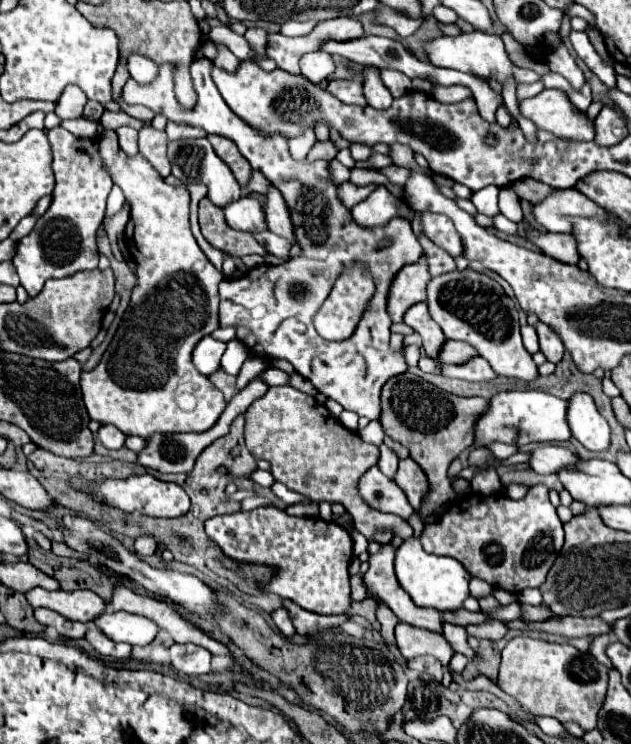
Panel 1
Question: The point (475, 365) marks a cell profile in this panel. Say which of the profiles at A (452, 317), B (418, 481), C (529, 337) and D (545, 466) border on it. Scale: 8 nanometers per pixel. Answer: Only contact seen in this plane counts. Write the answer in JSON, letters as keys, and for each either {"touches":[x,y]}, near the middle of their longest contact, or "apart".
{"A":{"touches":[489,364]},"B":"apart","C":"apart","D":"apart"}

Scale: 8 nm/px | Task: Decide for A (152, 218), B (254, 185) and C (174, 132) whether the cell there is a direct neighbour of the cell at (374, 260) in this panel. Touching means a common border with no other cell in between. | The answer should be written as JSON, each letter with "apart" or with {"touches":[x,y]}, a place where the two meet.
{"A":{"touches":[219,302]},"B":{"touches":[263,176]},"C":{"touches":[190,125]}}

